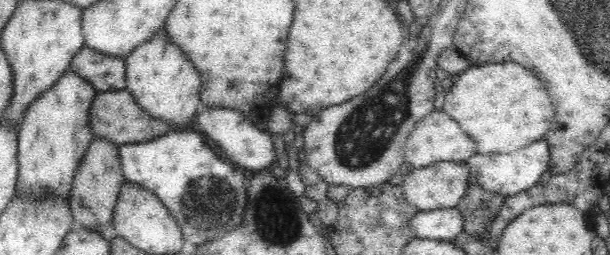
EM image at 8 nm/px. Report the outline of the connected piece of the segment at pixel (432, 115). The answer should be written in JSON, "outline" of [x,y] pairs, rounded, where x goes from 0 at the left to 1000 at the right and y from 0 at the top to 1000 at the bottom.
{"outline":[[[711,431],[689,471],[664,561],[664,631],[674,639],[679,659],[692,659],[726,631],[759,639],[780,604],[780,569],[774,557],[774,541],[769,541],[754,506],[751,482],[739,471],[726,431]]]}

